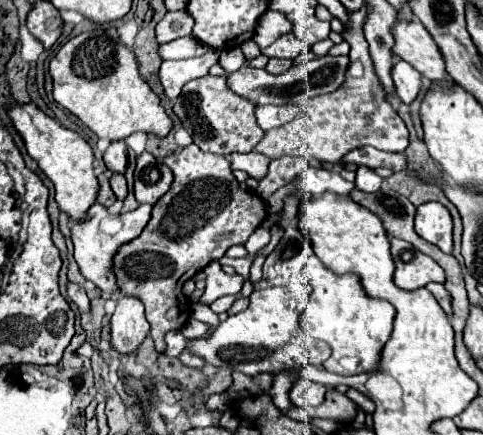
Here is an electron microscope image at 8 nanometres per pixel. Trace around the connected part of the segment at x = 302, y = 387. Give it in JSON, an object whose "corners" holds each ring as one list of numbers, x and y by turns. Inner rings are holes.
{"corners":[[297,380,289,392,289,400,293,406,317,406,323,402,327,388,321,384,315,384,311,380]]}

